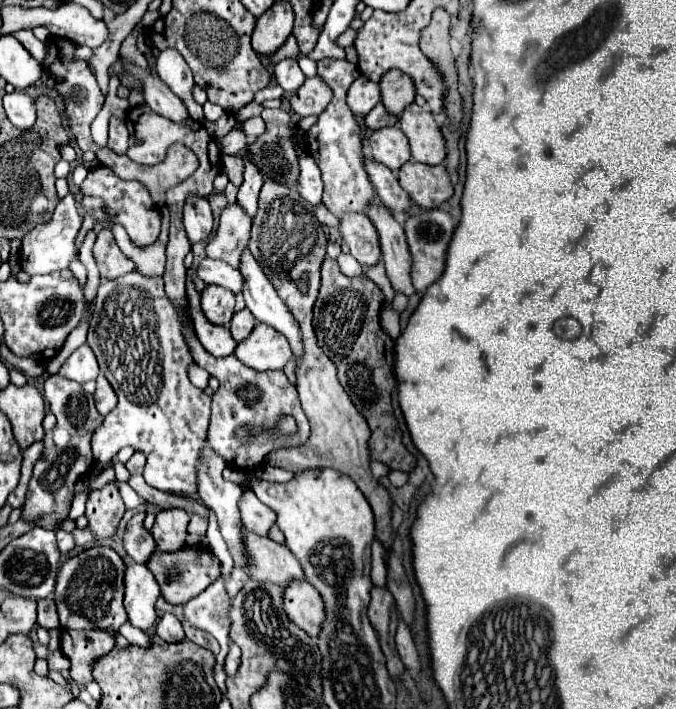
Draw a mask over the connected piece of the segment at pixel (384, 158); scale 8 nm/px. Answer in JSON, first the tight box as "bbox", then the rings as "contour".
{"bbox":[370,126,412,170],"contour":[[[396,126],[376,130],[370,136],[370,146],[372,146],[374,160],[388,166],[390,170],[398,170],[412,156],[406,136]]]}

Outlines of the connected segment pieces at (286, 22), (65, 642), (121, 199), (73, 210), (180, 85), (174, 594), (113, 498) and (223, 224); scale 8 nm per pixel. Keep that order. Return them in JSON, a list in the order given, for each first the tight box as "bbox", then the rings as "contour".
[{"bbox":[252,2,294,58],"contour":[[[276,2],[266,14],[256,20],[256,28],[252,34],[252,48],[258,56],[272,58],[276,50],[286,42],[292,34],[294,10],[286,2]]]},{"bbox":[62,630,116,686],"contour":[[[62,630],[62,652],[72,662],[70,678],[84,686],[92,682],[90,664],[116,646],[116,632],[106,630]]]},{"bbox":[80,166,160,246],"contour":[[[98,166],[88,172],[80,190],[88,192],[90,196],[104,198],[106,208],[108,208],[108,218],[104,222],[106,228],[110,228],[112,222],[120,222],[136,246],[150,246],[156,242],[158,232],[160,232],[160,214],[158,214],[158,206],[152,202],[152,198],[148,194],[146,186],[142,186],[140,182],[120,180],[118,176],[114,176],[114,172],[110,168]]]},{"bbox":[20,194,84,276],"contour":[[[70,194],[64,196],[64,200],[58,204],[58,208],[54,210],[54,216],[40,224],[38,228],[32,228],[24,238],[22,238],[22,252],[20,252],[20,264],[22,270],[28,272],[30,276],[34,274],[50,274],[54,270],[62,270],[68,268],[72,260],[78,260],[78,250],[76,250],[76,236],[80,232],[84,216],[80,214],[80,208]]]},{"bbox":[156,50,204,122],"contour":[[[164,50],[160,52],[158,60],[156,60],[156,72],[158,76],[168,84],[168,88],[184,102],[188,114],[192,120],[202,122],[204,114],[202,114],[202,106],[196,104],[194,96],[192,96],[192,72],[186,64],[186,60],[178,54],[178,50]]]},{"bbox":[146,546,220,604],"contour":[[[186,546],[174,554],[166,554],[166,552],[160,556],[152,554],[150,562],[146,566],[154,574],[158,586],[160,586],[162,598],[170,604],[186,604],[190,598],[198,596],[204,588],[210,586],[210,582],[214,582],[220,576],[220,560],[206,548],[200,550],[200,548]]]},{"bbox":[86,482,126,538],"contour":[[[114,482],[106,484],[102,490],[90,494],[86,504],[86,516],[90,518],[88,528],[96,532],[98,538],[114,536],[126,508],[120,496],[120,490]]]},{"bbox":[206,204,252,268],"contour":[[[228,204],[220,216],[220,226],[216,236],[206,246],[206,254],[210,258],[224,260],[230,266],[238,268],[242,260],[242,250],[248,248],[250,226],[252,222],[246,214],[242,214],[240,206]]]}]

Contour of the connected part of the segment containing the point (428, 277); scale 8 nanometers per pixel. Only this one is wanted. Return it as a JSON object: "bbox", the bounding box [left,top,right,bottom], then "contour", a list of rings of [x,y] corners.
{"bbox":[406,208,456,288],"contour":[[[440,208],[434,210],[424,210],[420,216],[410,216],[406,220],[406,238],[408,238],[408,246],[412,252],[412,282],[414,288],[428,288],[430,284],[434,284],[442,272],[444,272],[444,264],[446,264],[446,250],[448,244],[452,240],[454,228],[456,228],[456,220]]]}

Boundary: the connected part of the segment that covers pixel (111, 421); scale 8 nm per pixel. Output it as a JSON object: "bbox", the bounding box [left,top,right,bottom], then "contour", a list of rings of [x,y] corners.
{"bbox":[88,272,212,494],"contour":[[[128,272],[112,282],[100,282],[94,312],[90,318],[88,346],[94,350],[100,370],[118,394],[118,406],[104,418],[104,424],[92,438],[92,452],[96,462],[108,462],[124,446],[132,446],[146,454],[144,480],[164,492],[198,494],[198,462],[206,446],[206,434],[210,424],[212,398],[196,388],[186,370],[194,362],[182,334],[184,322],[190,320],[190,310],[184,306],[178,310],[164,292],[162,278],[148,278],[142,272]]]}

